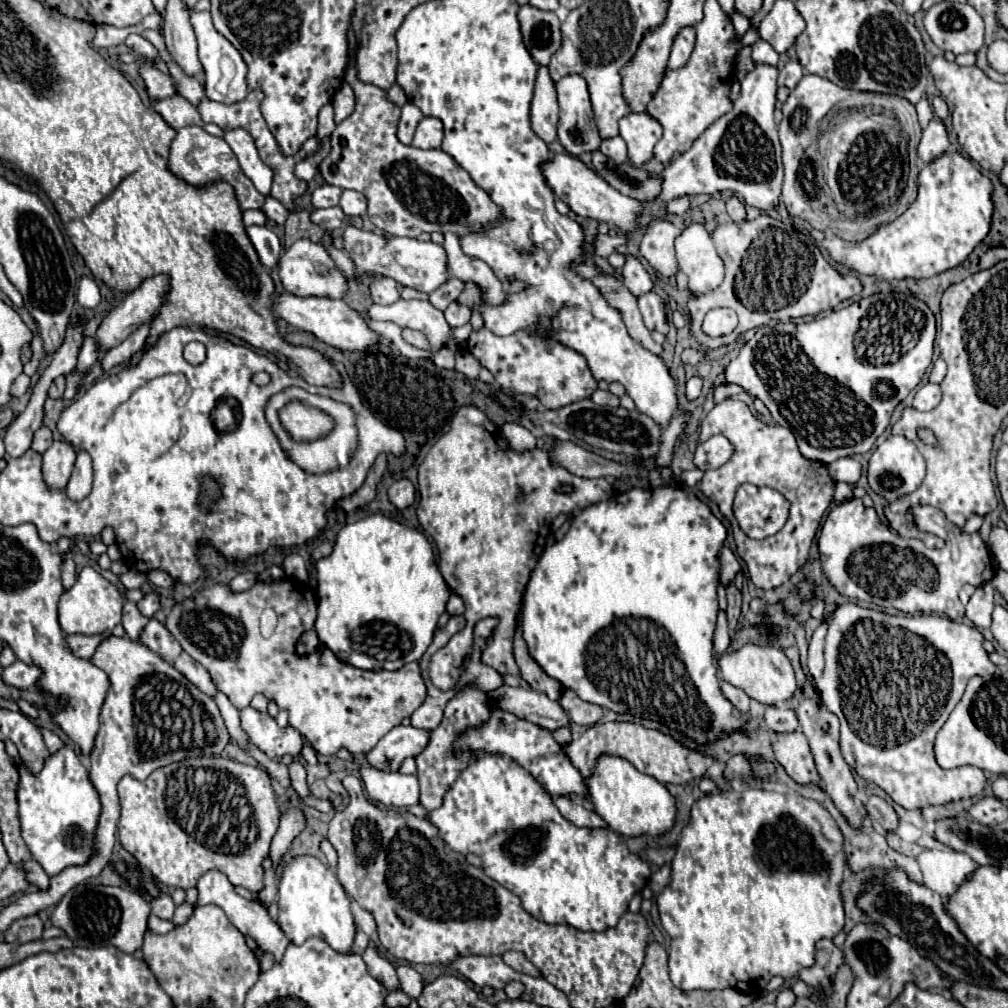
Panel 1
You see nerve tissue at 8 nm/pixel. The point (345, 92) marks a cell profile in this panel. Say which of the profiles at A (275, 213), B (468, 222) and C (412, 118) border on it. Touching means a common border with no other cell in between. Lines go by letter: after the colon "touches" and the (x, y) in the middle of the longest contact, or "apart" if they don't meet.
A: apart
B: touches (355, 101)
C: apart

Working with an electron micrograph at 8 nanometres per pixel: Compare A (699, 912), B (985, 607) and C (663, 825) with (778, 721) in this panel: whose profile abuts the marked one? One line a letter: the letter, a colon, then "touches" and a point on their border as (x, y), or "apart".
A: apart
B: apart
C: apart

